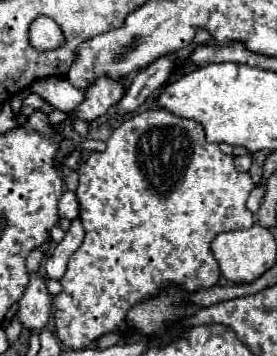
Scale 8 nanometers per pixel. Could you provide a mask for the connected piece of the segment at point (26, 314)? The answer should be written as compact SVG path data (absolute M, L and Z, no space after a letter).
M29 273L29 283L19 301L19 321L31 331L41 331L51 315L51 295L39 273Z

